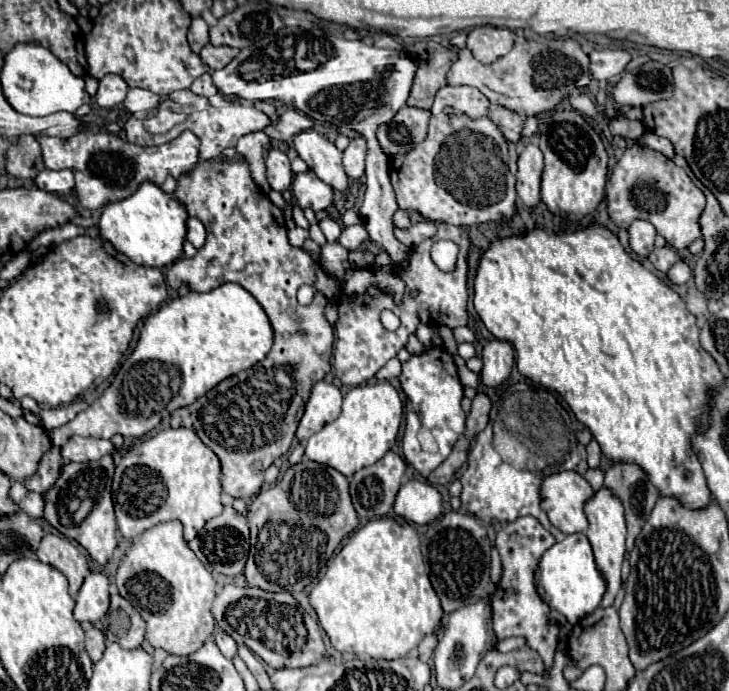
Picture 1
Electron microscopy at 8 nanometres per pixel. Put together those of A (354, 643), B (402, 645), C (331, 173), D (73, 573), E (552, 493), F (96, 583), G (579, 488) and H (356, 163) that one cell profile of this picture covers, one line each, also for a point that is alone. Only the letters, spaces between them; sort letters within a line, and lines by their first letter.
A B
C
D
E G
F
H

